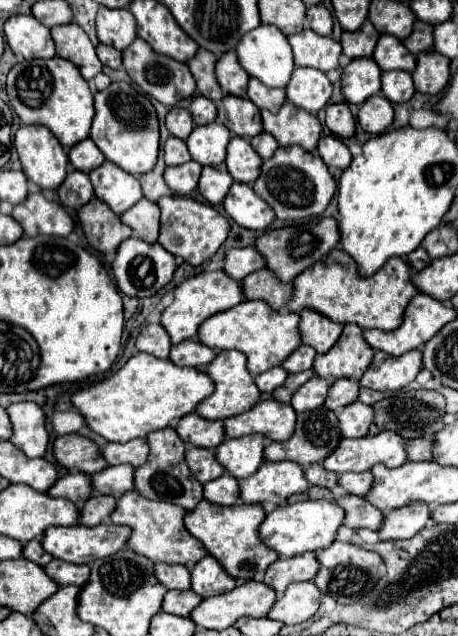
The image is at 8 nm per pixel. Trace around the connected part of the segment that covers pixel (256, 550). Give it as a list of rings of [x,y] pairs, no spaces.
[[[198,503],[194,511],[186,511],[184,525],[190,531],[192,537],[196,537],[212,555],[222,563],[222,567],[228,571],[234,579],[250,581],[258,573],[264,573],[268,565],[272,565],[278,555],[276,551],[264,547],[262,539],[258,537],[258,525],[264,521],[266,513],[262,505],[234,505],[234,507],[214,507],[212,503]]]

